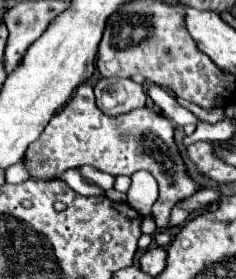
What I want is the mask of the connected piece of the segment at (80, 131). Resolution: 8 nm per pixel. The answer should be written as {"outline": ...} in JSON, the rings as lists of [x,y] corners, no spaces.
{"outline":[[[81,84],[71,100],[53,114],[41,136],[29,144],[23,164],[35,180],[53,180],[61,172],[83,164],[97,166],[97,170],[111,176],[149,170],[159,184],[159,196],[151,208],[159,230],[167,228],[171,208],[181,198],[187,198],[199,190],[199,184],[185,174],[183,160],[173,142],[173,124],[169,120],[151,108],[137,108],[121,116],[107,116],[95,106],[91,84]]]}

